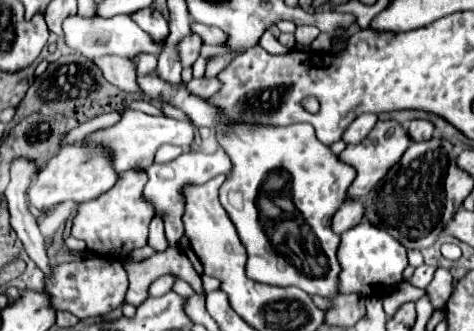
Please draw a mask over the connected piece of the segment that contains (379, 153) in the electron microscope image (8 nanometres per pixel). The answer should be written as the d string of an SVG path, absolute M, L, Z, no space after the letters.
M378 122L374 130L360 142L360 144L348 144L346 150L338 156L342 162L350 164L356 168L356 180L348 188L348 200L362 200L370 188L402 158L402 152L408 148L410 138L406 136L406 130L398 122Z

